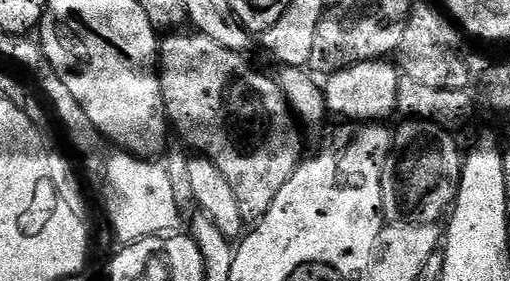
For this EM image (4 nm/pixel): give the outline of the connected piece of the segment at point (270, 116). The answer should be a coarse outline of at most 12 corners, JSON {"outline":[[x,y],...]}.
{"outline":[[171,32],[157,63],[183,146],[261,219],[304,157],[278,81]]}

